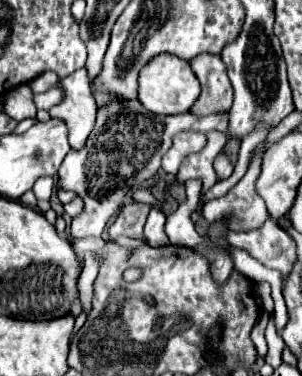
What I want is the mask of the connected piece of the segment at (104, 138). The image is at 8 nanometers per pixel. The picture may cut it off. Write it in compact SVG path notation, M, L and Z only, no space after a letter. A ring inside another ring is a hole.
M138 100L114 102L114 106L100 110L96 126L86 146L82 150L70 150L68 156L64 158L64 162L78 162L78 164L62 164L58 170L58 176L62 176L64 180L64 186L68 186L68 190L74 190L84 200L84 210L72 220L72 236L74 238L100 236L110 216L116 212L118 206L122 206L124 194L130 192L126 176L140 176L138 180L152 178L158 172L162 154L170 148L174 134L182 130L198 130L198 132L216 130L228 134L228 112L204 118L186 112L174 116L160 116L158 120L158 116L150 114Z

